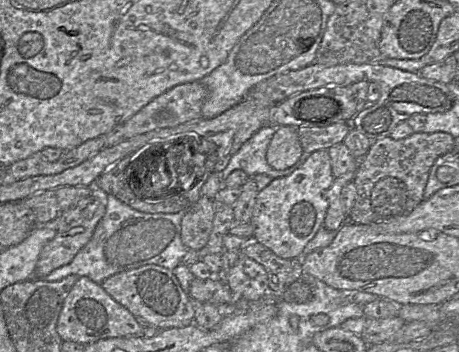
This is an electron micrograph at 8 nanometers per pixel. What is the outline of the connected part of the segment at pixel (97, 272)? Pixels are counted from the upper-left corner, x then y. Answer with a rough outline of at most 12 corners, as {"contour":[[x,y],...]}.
{"contour":[[115,196],[90,241],[45,276],[98,284],[144,265],[173,270],[187,252],[185,211],[145,213]]}

